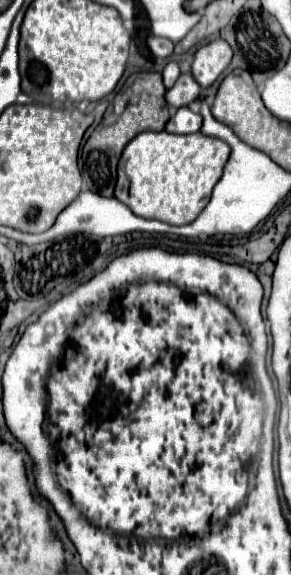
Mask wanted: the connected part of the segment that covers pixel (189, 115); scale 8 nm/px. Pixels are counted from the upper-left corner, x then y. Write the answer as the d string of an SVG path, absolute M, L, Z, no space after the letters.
M187 106L177 108L165 126L165 130L171 134L193 134L199 132L199 128L201 128L201 114L191 112Z

